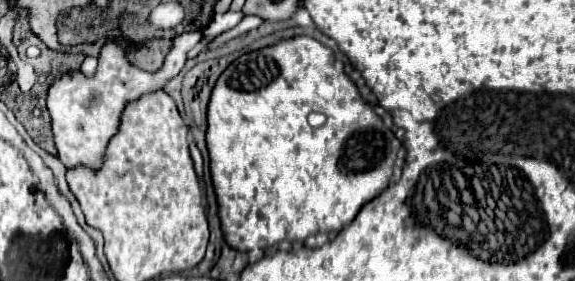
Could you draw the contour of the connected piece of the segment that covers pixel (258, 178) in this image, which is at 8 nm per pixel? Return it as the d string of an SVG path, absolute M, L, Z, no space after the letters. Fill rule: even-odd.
M294 36L294 38L284 38L272 46L260 48L256 52L242 54L220 74L220 78L216 80L216 86L212 88L212 96L208 102L206 148L210 154L210 174L212 174L212 184L214 184L214 192L216 192L216 200L218 200L218 216L222 222L224 240L228 242L230 248L234 248L238 252L250 252L256 248L258 250L270 248L270 246L278 244L280 240L304 242L308 236L314 236L320 232L324 232L324 234L328 234L330 230L340 232L344 226L348 226L354 220L354 216L358 214L362 204L376 198L388 186L390 176L392 176L392 166L394 166L396 154L400 150L400 140L394 138L394 134L388 128L384 128L382 120L360 100L358 88L344 74L342 62L334 60L334 54L328 46L316 42L310 36ZM314 110L324 112L328 116L328 120L322 128L312 128L306 120L306 116Z

